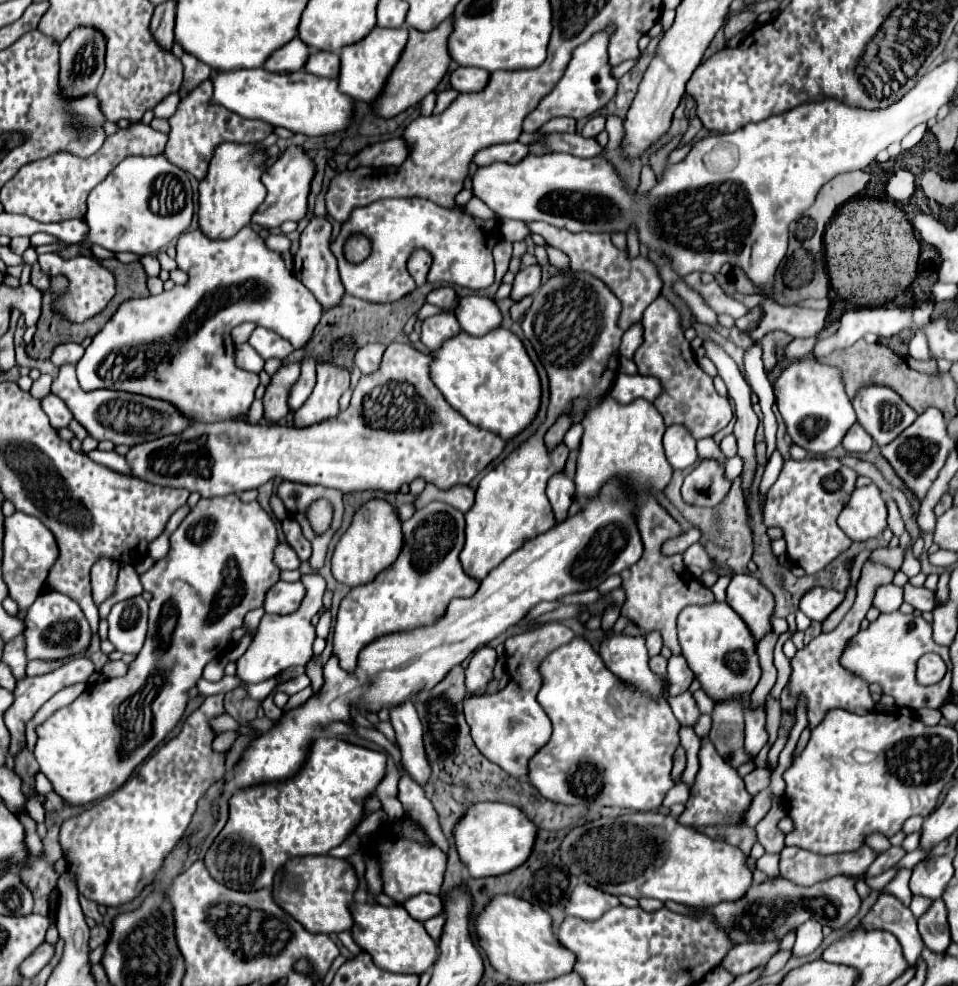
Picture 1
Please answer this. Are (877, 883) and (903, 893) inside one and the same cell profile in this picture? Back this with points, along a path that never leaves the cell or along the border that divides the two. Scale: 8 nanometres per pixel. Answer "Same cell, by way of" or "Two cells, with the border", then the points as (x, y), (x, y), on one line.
Two cells, with the border (881, 892), (883, 890), (883, 887), (888, 886), (889, 881), (893, 879), (893, 877), (897, 874), (897, 871), (900, 868)

